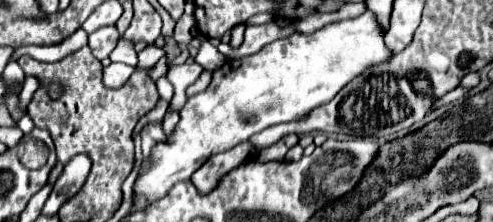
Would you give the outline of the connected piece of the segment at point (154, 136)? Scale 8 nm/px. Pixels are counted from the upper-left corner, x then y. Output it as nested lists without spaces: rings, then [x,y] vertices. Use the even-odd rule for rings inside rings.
[[[157,121],[157,123],[145,125],[141,135],[143,135],[143,155],[145,155],[145,161],[147,161],[147,155],[151,153],[151,149],[153,149],[157,143],[165,141],[165,133],[163,133],[159,121]]]

